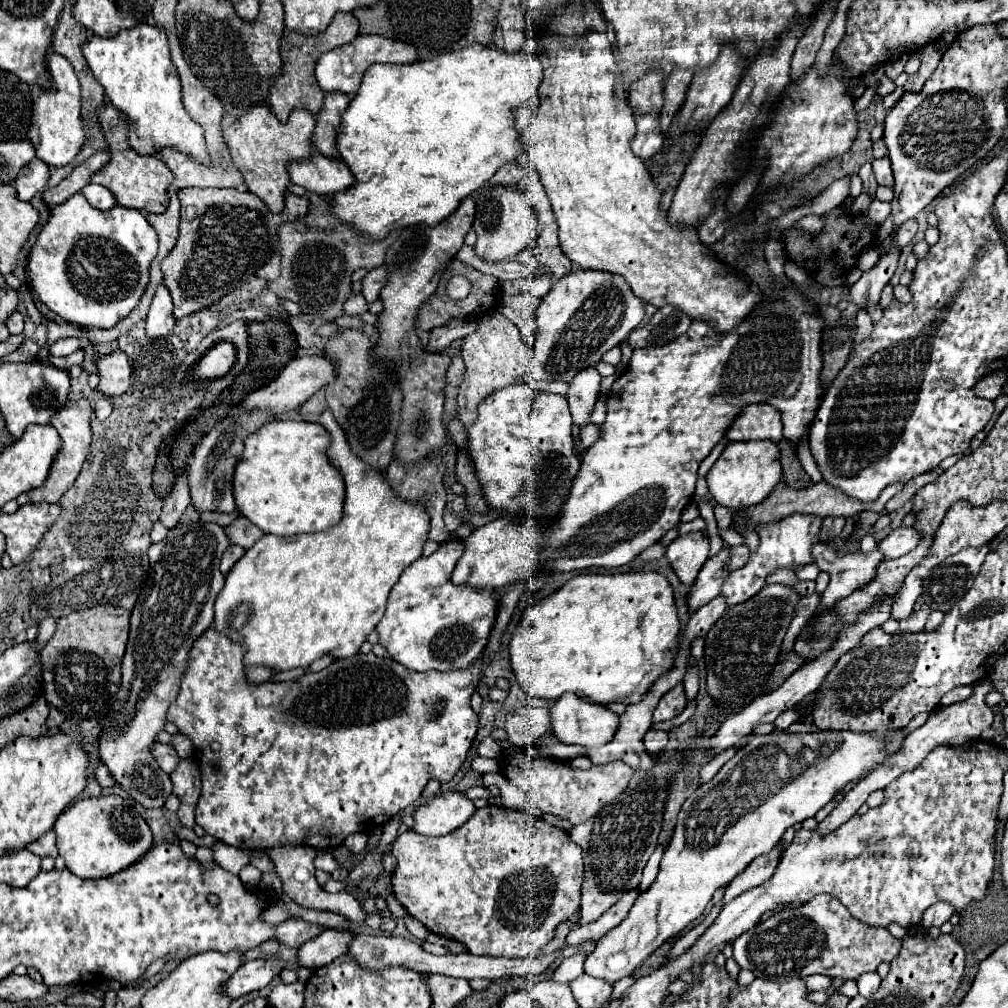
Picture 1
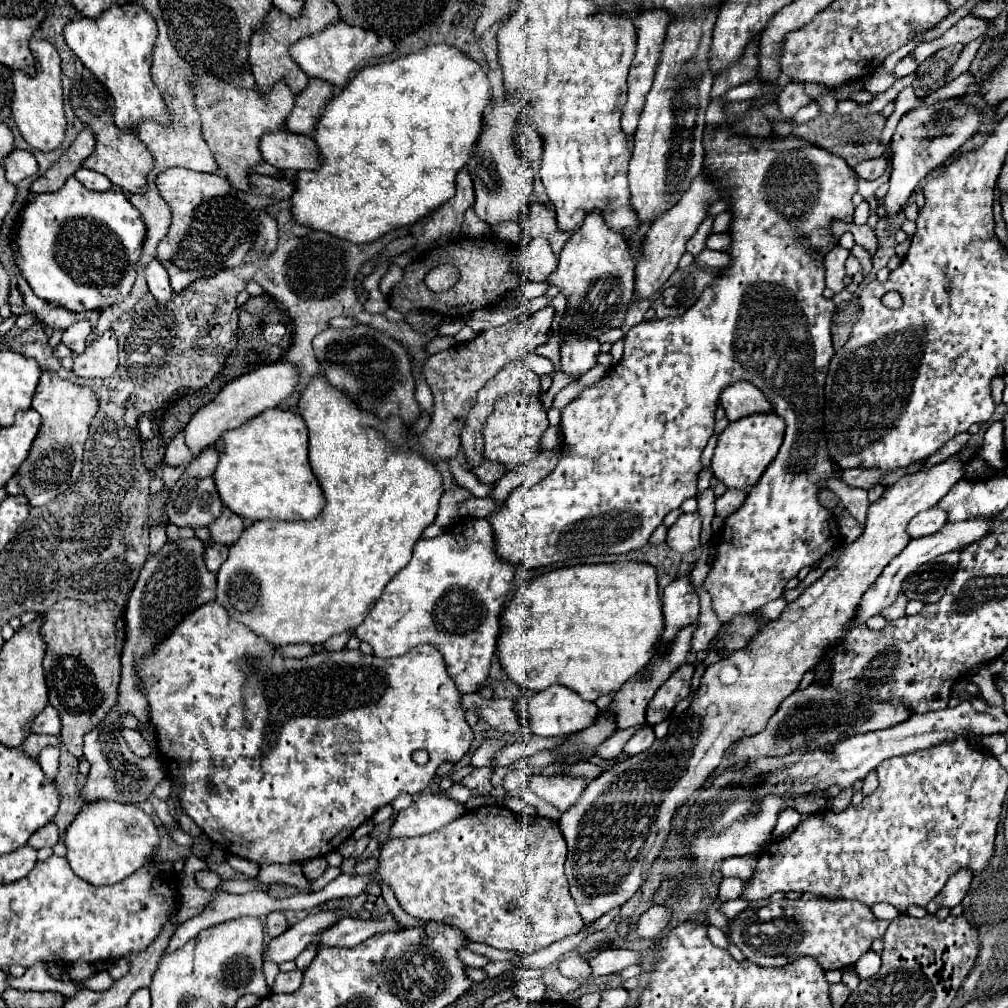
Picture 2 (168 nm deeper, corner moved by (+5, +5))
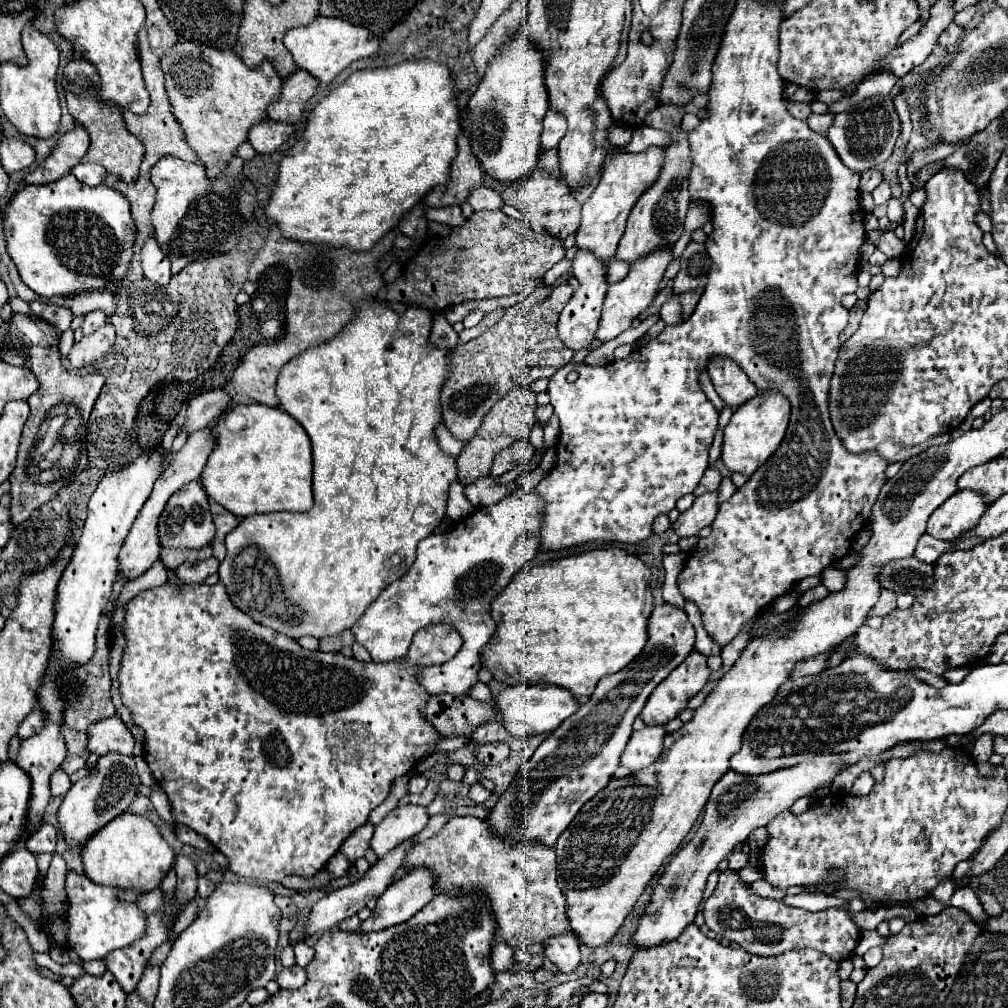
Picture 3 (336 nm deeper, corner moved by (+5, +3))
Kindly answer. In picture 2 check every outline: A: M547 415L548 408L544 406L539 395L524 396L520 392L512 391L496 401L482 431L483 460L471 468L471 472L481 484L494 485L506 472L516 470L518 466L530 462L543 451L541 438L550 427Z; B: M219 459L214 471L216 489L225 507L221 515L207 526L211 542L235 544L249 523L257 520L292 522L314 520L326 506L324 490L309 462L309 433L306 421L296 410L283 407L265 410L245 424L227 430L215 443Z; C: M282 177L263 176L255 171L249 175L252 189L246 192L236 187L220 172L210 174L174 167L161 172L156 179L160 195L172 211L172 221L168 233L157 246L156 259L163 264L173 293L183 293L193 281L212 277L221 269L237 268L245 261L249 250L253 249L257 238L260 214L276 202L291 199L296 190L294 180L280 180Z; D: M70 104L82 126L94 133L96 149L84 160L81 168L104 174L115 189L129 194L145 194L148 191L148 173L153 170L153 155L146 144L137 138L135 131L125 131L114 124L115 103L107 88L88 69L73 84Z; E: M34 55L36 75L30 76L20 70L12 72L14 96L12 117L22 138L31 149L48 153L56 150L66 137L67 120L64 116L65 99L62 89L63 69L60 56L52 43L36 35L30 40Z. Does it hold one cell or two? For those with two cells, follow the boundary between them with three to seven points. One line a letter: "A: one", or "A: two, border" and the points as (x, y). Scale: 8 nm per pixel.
A: two, border (483, 459), (486, 458), (499, 463), (505, 472)
B: two, border (225, 507), (237, 513), (248, 523)
C: one
D: one
E: one

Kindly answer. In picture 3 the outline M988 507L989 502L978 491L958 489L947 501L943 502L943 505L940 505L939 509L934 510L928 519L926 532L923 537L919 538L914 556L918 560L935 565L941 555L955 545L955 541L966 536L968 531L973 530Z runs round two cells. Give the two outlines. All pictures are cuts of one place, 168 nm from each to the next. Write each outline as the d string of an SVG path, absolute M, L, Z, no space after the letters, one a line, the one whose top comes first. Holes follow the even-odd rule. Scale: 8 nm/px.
M958 489L934 510L925 534L942 541L957 541L973 530L988 507L989 502L978 491Z
M923 534L919 538L914 556L923 562L935 565L935 562L941 558L941 555L949 551L955 545L955 541L942 541L929 534Z

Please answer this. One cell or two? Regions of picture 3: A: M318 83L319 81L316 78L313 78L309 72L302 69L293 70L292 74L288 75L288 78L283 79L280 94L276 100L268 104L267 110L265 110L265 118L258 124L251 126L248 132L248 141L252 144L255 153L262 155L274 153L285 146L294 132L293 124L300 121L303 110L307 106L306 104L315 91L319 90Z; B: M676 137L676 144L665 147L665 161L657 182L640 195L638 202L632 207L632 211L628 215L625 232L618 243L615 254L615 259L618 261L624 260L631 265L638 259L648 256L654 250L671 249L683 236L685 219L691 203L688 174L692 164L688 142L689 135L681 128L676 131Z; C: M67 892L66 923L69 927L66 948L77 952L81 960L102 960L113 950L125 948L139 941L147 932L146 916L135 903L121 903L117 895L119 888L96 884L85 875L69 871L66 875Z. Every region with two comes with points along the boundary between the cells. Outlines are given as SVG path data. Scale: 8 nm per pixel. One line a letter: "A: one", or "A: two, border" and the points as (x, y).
A: two, border (265, 116), (276, 121), (286, 121), (292, 124)
B: one
C: one

